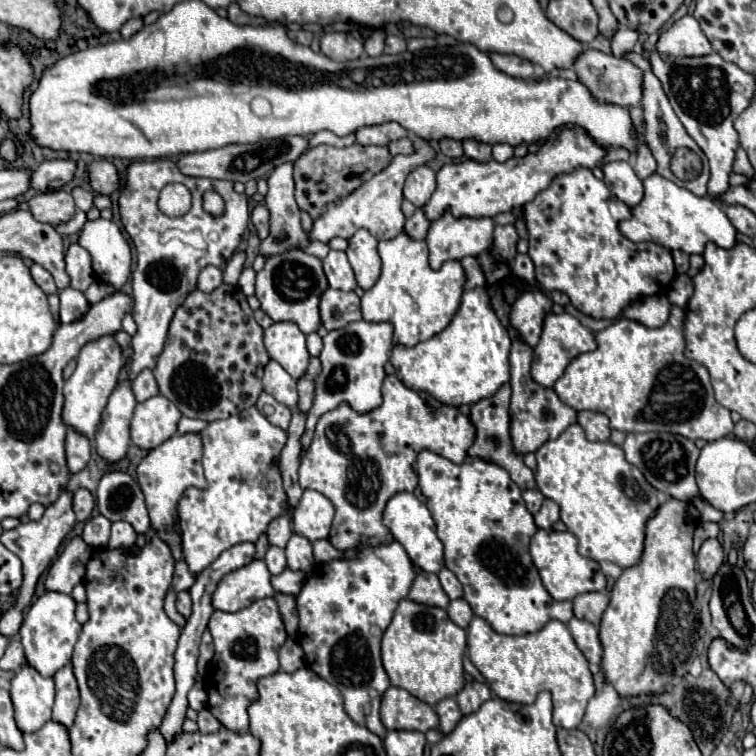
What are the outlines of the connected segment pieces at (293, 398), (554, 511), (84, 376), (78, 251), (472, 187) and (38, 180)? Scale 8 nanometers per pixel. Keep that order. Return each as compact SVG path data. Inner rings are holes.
M270 361L264 367L264 391L270 393L276 401L294 409L298 405L298 387L296 379L292 379L280 363Z
M544 499L540 511L534 515L536 525L538 525L540 529L546 529L546 531L548 531L548 529L558 521L558 519L560 519L560 507L558 507L554 501Z
M104 335L96 341L86 343L78 353L76 363L78 363L76 371L72 373L72 377L64 385L64 397L66 399L64 399L62 419L66 425L74 427L78 433L86 435L88 439L94 439L94 433L98 429L106 401L118 383L118 371L124 365L124 357L122 357L120 345L116 345L114 335Z
M78 243L70 245L66 251L66 273L72 281L74 289L86 291L90 283L94 281L92 275L92 259L86 249L82 249Z
M564 127L552 133L552 137L540 147L536 155L526 155L522 159L512 157L506 163L490 161L476 163L466 159L462 163L444 165L438 171L438 187L430 201L422 207L428 221L436 221L440 213L452 211L456 217L490 217L494 219L498 213L512 211L514 207L522 207L536 197L542 189L550 185L556 175L574 171L576 167L596 167L604 157L604 149L596 145L580 127Z
M54 159L44 161L34 173L32 173L32 187L36 191L56 191L62 189L66 183L74 179L76 173L76 161L72 159Z

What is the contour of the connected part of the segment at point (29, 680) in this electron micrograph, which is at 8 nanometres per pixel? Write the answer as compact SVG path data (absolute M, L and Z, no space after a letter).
M24 665L12 679L10 687L16 723L22 733L38 731L51 720L54 705L54 679L42 677L30 665Z

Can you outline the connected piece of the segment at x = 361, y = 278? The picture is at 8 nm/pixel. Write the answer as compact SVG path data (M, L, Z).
M360 229L348 239L348 243L350 247L346 249L346 255L356 273L356 281L362 289L370 289L380 277L380 255L376 249L378 241L366 229Z

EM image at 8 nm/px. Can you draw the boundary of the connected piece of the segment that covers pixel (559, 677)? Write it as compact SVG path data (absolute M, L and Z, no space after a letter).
M474 617L468 627L468 657L500 699L532 705L540 691L550 691L554 703L554 725L558 729L580 727L586 705L594 695L594 681L586 657L576 647L564 623L550 621L544 629L526 635L500 635L492 631L484 619Z

